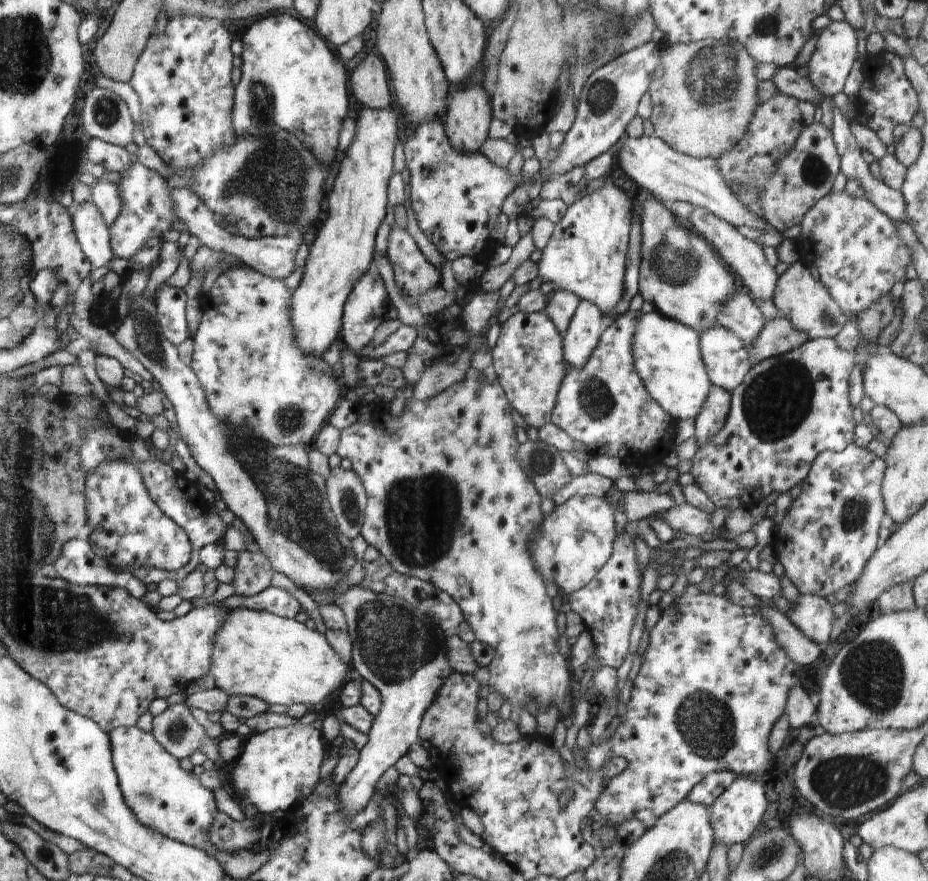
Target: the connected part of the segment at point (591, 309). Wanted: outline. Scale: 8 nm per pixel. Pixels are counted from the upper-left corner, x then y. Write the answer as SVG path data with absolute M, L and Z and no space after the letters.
M583 299L570 322L568 331L563 335L563 354L567 365L570 368L580 369L586 365L590 356L594 353L600 338L605 330L607 321L601 314L598 306L584 301Z

